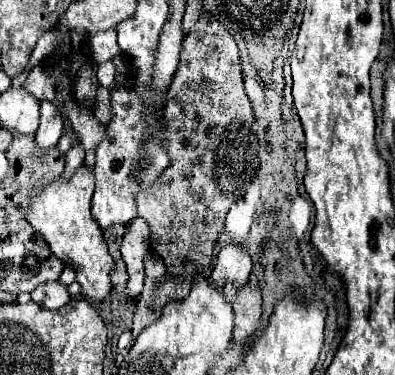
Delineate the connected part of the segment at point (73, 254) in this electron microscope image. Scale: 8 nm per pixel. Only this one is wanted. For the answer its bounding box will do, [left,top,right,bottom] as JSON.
[27,165,115,301]

